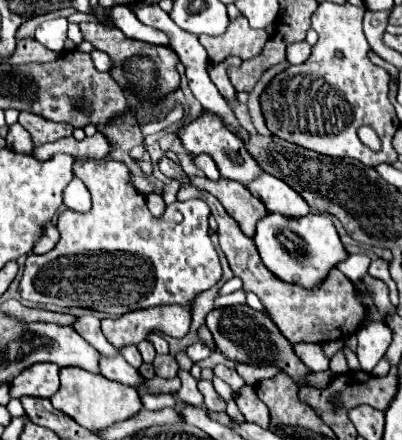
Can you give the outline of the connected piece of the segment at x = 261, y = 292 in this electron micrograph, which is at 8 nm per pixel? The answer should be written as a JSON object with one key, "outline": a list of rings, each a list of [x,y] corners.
{"outline":[[[162,157],[158,165],[160,165],[160,171],[166,177],[176,179],[176,181],[182,183],[180,191],[176,195],[178,201],[186,201],[188,197],[196,197],[196,199],[202,199],[202,201],[208,203],[208,207],[210,207],[212,215],[216,217],[216,223],[218,223],[220,247],[222,247],[224,255],[228,257],[228,263],[230,263],[234,275],[244,281],[244,291],[252,291],[252,293],[258,295],[258,299],[266,305],[266,309],[270,313],[270,319],[276,323],[280,333],[284,337],[288,337],[290,343],[300,343],[300,341],[322,343],[322,341],[346,339],[346,337],[350,337],[352,333],[358,331],[366,311],[364,311],[364,307],[358,303],[358,299],[354,295],[352,281],[342,271],[332,269],[332,273],[328,273],[328,277],[320,285],[316,285],[316,289],[304,289],[300,285],[290,285],[290,283],[280,281],[274,273],[270,273],[264,267],[264,263],[262,263],[262,259],[260,259],[252,239],[246,237],[240,231],[236,221],[224,211],[224,207],[220,205],[220,201],[214,195],[210,195],[208,191],[200,191],[194,185],[190,185],[188,175],[172,159]]]}

